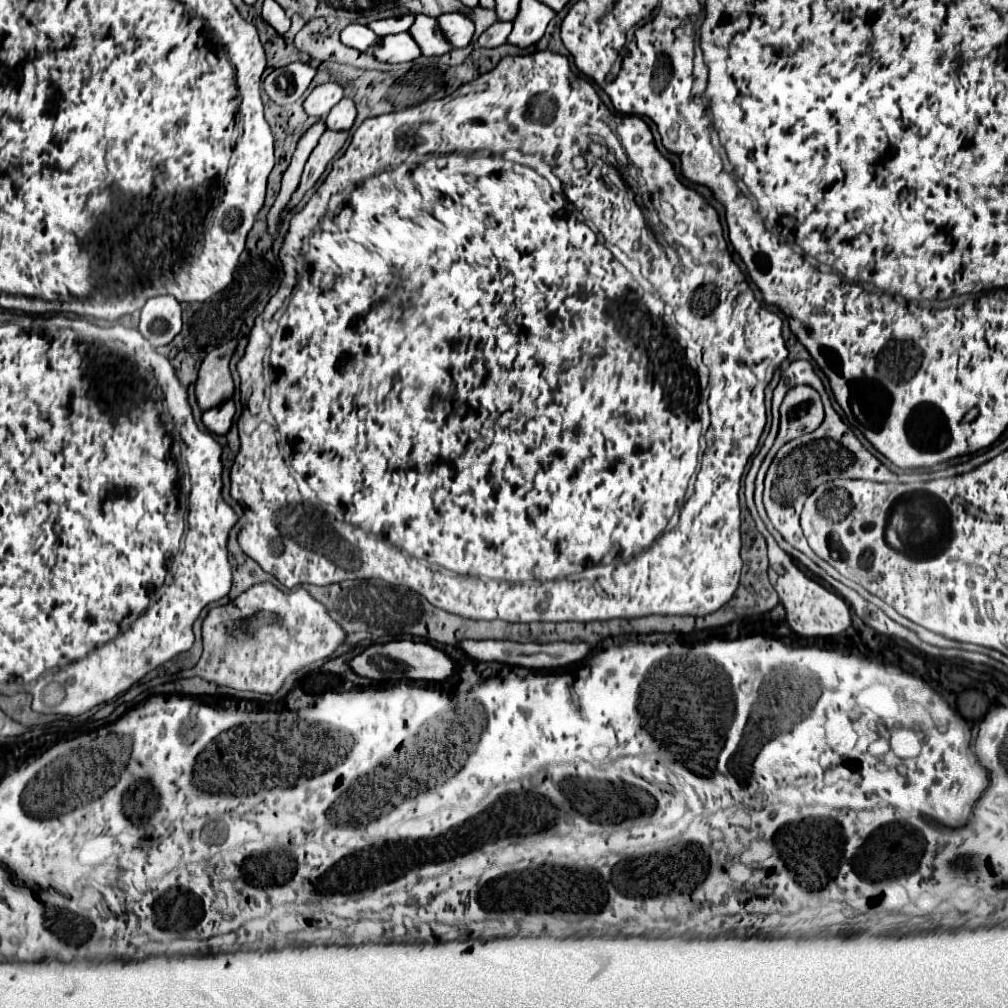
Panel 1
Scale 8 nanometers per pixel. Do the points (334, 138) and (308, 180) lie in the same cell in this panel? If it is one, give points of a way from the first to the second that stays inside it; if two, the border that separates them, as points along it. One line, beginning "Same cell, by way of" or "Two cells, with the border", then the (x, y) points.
Same cell, by way of (310, 181)

